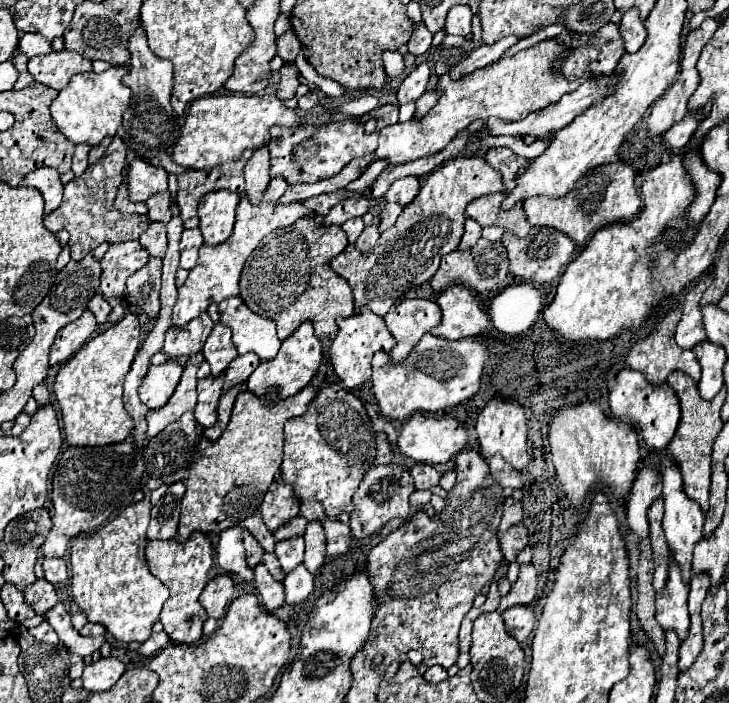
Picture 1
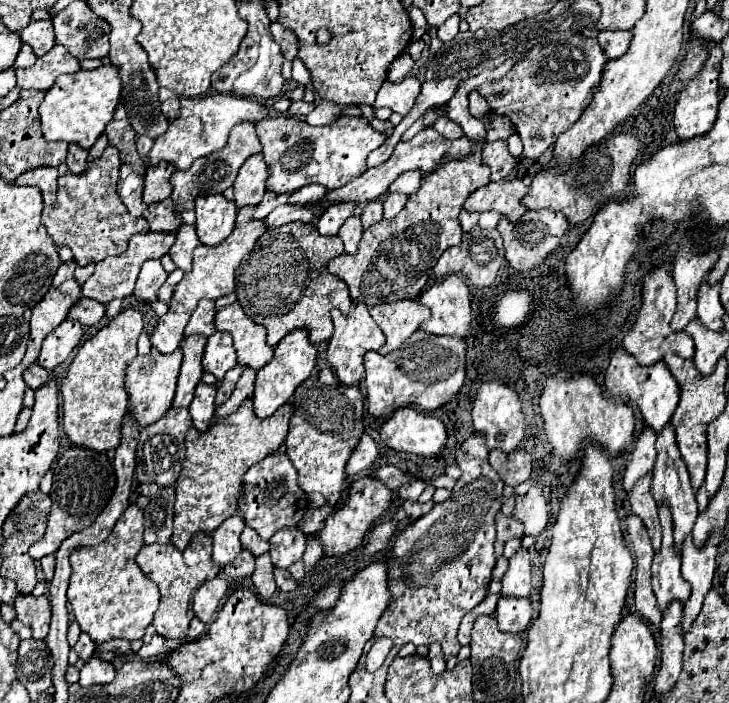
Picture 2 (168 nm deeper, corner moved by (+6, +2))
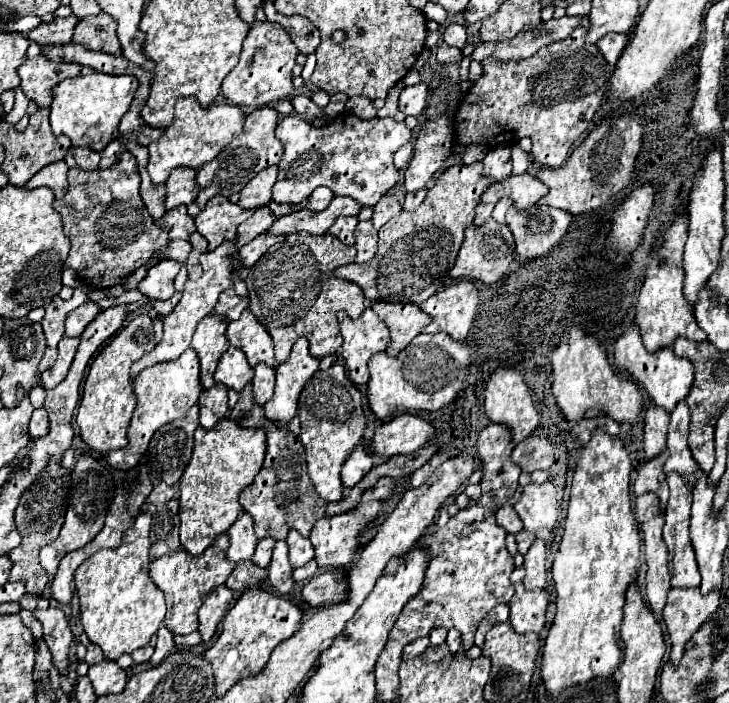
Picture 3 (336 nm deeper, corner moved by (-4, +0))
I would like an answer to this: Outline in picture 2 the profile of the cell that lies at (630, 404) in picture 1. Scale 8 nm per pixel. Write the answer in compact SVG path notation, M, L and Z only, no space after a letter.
M622 349L614 351L614 355L610 359L610 367L604 377L604 387L610 397L622 397L622 399L634 403L644 417L644 425L656 433L660 433L664 429L664 425L670 423L670 417L674 415L678 399L680 399L680 387L674 383L672 373L668 371L668 367L662 361L652 367L642 367L636 363L636 359L632 359L632 355L628 355Z

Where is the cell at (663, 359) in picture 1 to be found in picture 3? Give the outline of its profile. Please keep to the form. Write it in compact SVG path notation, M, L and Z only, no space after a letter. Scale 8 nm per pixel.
M684 209L678 211L676 221L670 225L670 229L664 235L664 243L656 257L652 259L644 285L638 295L638 305L636 305L636 325L642 331L642 341L648 351L656 351L660 347L672 347L676 337L686 337L686 339L696 339L702 341L706 339L706 333L698 327L694 319L694 309L686 303L684 299L684 269L682 269L682 253L684 253L684 243L688 235L688 215Z

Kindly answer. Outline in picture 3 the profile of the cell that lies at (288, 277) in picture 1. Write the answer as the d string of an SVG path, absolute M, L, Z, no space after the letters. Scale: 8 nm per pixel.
M294 233L282 243L272 245L254 267L248 269L246 285L250 305L248 309L266 327L276 345L276 361L284 363L298 337L306 337L316 359L328 357L342 347L336 313L346 311L358 319L366 309L366 297L356 283L334 277L334 269L352 263L356 257L354 245L344 245L330 233L308 235Z

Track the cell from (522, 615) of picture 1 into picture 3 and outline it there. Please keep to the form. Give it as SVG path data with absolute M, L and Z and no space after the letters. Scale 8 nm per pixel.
M516 583L516 595L510 601L510 623L516 633L540 633L546 625L546 607L550 603L544 589L528 591L522 583Z

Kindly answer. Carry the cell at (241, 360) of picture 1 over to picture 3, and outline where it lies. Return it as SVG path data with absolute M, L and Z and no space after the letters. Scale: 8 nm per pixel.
M246 385L246 389L240 393L238 405L232 409L234 421L242 427L260 427L266 431L266 459L260 469L260 473L254 477L254 481L240 493L240 505L246 513L254 517L254 529L258 539L272 537L272 539L286 539L288 529L298 529L304 537L310 535L314 523L324 517L328 503L322 501L310 485L308 473L306 473L306 455L304 445L298 435L294 435L288 427L286 431L272 431L274 425L266 417L242 417L254 409L254 397L252 387Z

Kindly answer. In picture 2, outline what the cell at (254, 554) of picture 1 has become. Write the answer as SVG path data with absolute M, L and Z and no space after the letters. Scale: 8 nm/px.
M242 549L242 553L230 565L224 567L224 573L230 579L248 577L248 575L252 575L252 571L254 571L254 555L248 549Z

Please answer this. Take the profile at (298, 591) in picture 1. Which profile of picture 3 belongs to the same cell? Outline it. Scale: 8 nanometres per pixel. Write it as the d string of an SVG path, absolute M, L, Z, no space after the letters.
M310 561L310 563L306 563L304 567L294 569L294 581L298 581L298 583L308 581L308 579L312 579L312 577L314 577L314 573L316 573L316 571L318 571L316 561Z

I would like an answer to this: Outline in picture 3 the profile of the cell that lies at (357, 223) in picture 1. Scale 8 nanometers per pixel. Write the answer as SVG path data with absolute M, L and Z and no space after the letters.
M360 221L356 227L356 263L364 263L374 257L378 247L378 231L374 229L372 221Z

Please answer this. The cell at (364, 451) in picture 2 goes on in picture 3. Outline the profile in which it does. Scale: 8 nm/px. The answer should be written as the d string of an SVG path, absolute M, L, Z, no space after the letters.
M356 445L354 451L346 457L346 461L342 465L342 471L340 471L342 485L352 489L372 467L374 467L374 463L372 463L370 453L366 453L366 447Z

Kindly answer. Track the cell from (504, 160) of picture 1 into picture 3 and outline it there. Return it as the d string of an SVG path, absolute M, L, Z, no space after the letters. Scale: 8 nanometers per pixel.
M498 145L488 151L484 157L484 175L492 177L492 181L504 181L512 173L512 159L510 159L510 145Z

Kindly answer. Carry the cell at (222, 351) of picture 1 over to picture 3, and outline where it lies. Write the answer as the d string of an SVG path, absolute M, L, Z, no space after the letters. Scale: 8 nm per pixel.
M230 347L222 355L218 369L214 373L216 383L222 383L228 389L234 389L236 393L240 393L244 389L244 385L252 381L252 377L254 377L254 369L248 365L244 353L236 347Z

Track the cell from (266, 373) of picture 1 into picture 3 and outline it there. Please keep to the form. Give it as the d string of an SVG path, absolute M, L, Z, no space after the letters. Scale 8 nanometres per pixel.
M302 337L294 343L290 359L276 369L274 397L264 405L264 415L272 421L288 423L298 409L298 397L306 381L316 373L320 361L310 355L308 341Z

